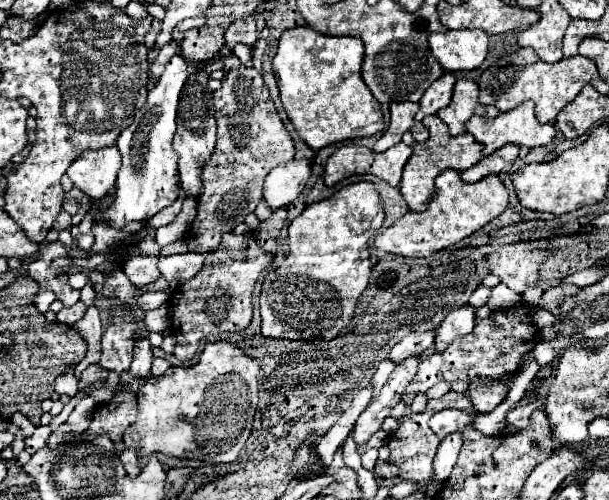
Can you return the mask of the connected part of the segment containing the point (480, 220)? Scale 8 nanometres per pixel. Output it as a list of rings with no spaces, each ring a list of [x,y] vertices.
[[[445,170],[435,180],[435,194],[429,208],[425,212],[407,212],[391,228],[381,230],[375,236],[375,246],[397,256],[429,258],[431,254],[471,236],[503,214],[507,208],[507,198],[507,188],[495,174],[489,174],[475,184],[465,184],[461,182],[457,170]]]

